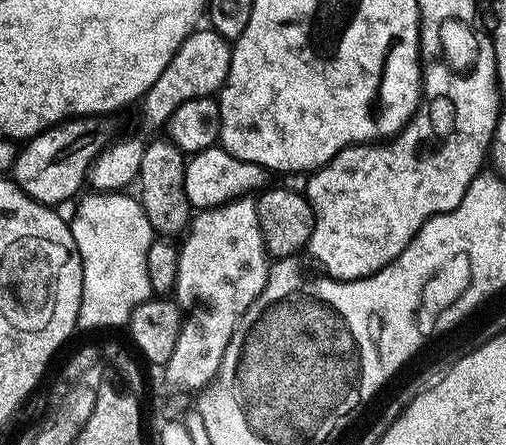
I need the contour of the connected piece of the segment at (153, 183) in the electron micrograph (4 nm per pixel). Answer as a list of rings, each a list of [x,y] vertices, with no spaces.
[[[169,140],[162,142],[147,141],[143,148],[143,160],[140,161],[136,179],[137,193],[148,220],[151,222],[153,233],[158,236],[181,235],[190,225],[192,207],[188,196],[184,192],[184,172],[187,159],[181,150],[171,144]]]

